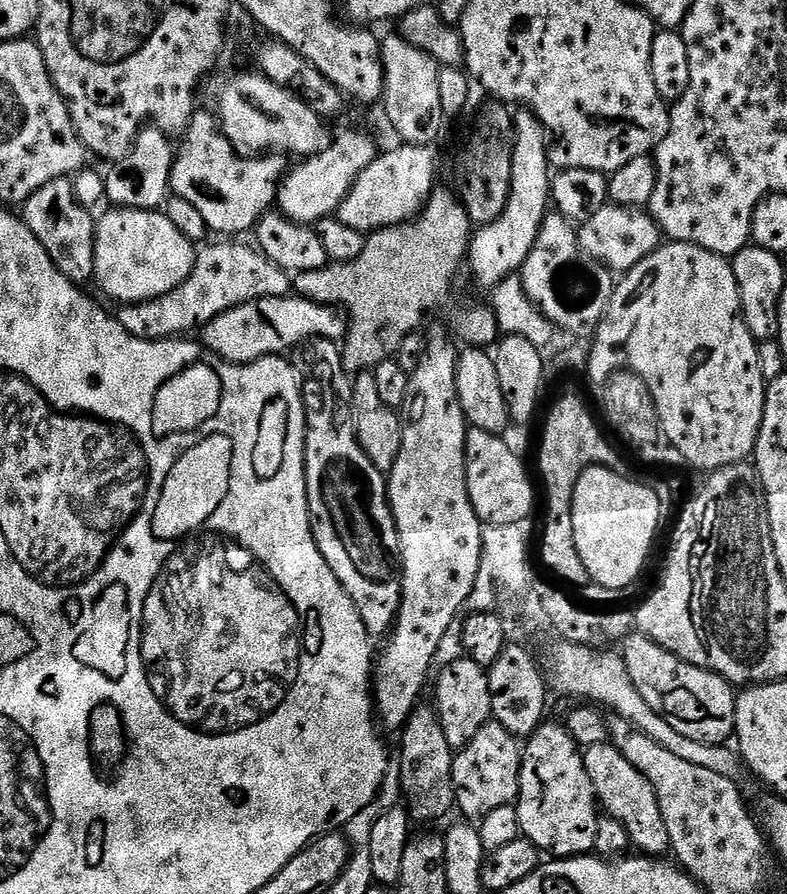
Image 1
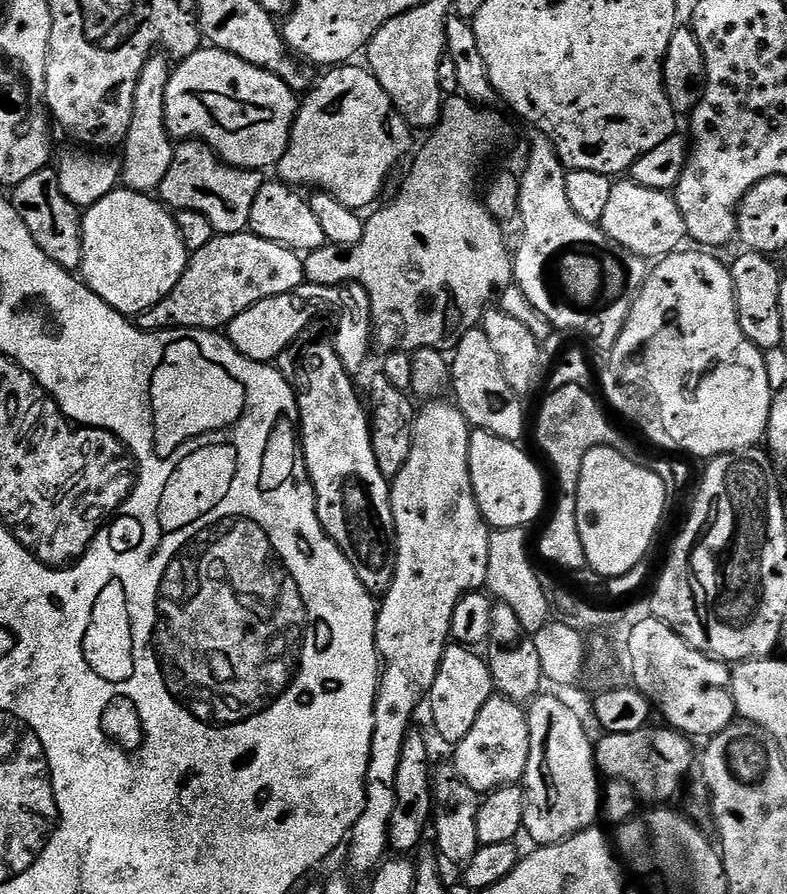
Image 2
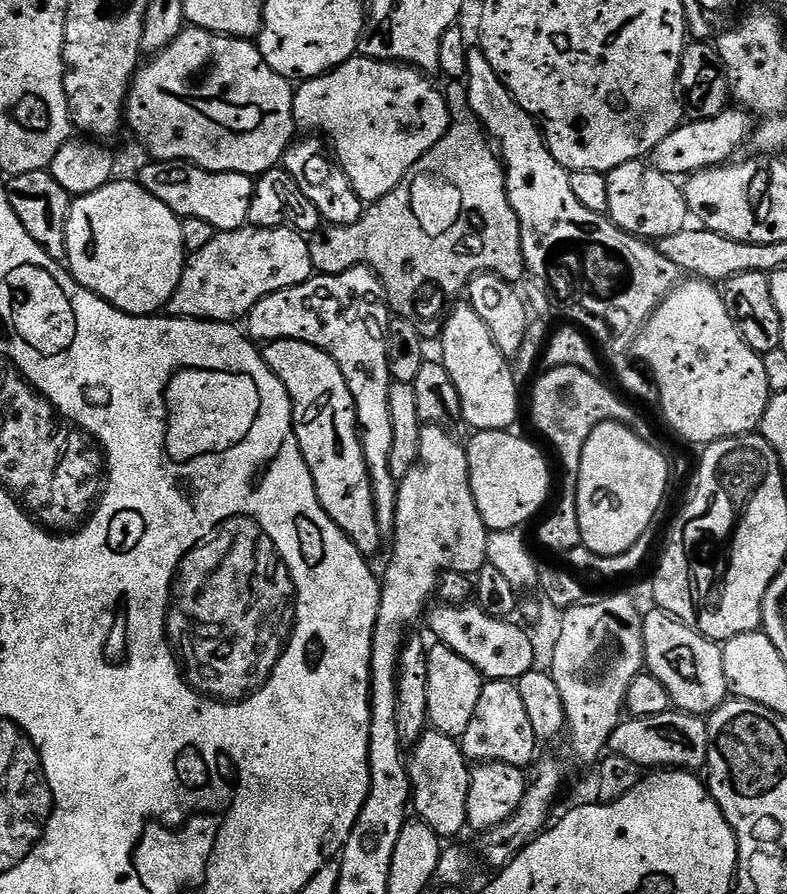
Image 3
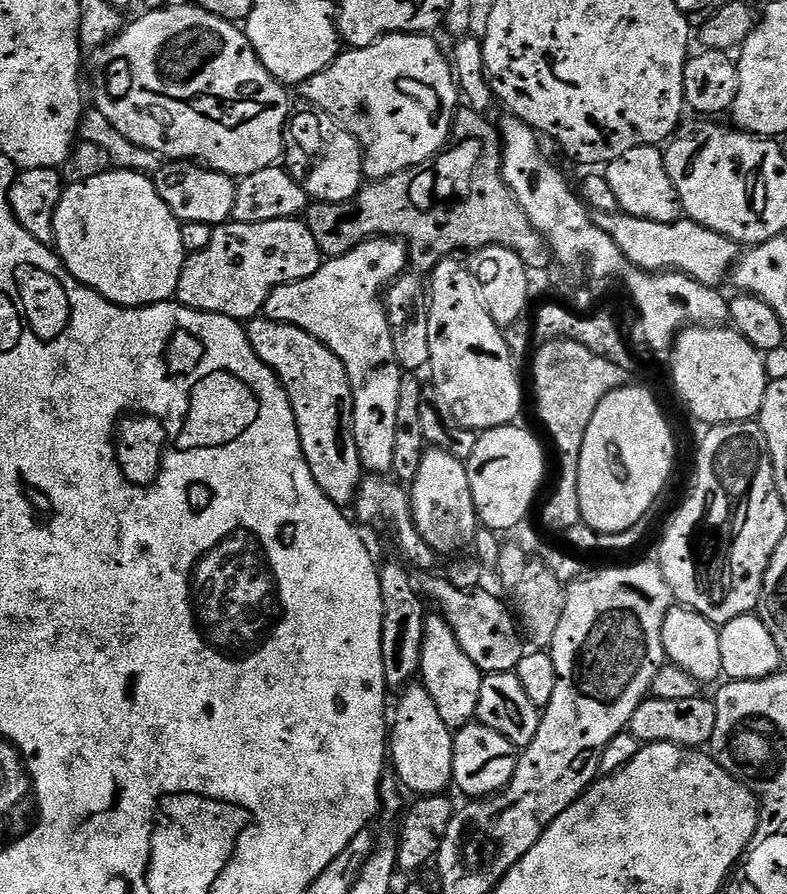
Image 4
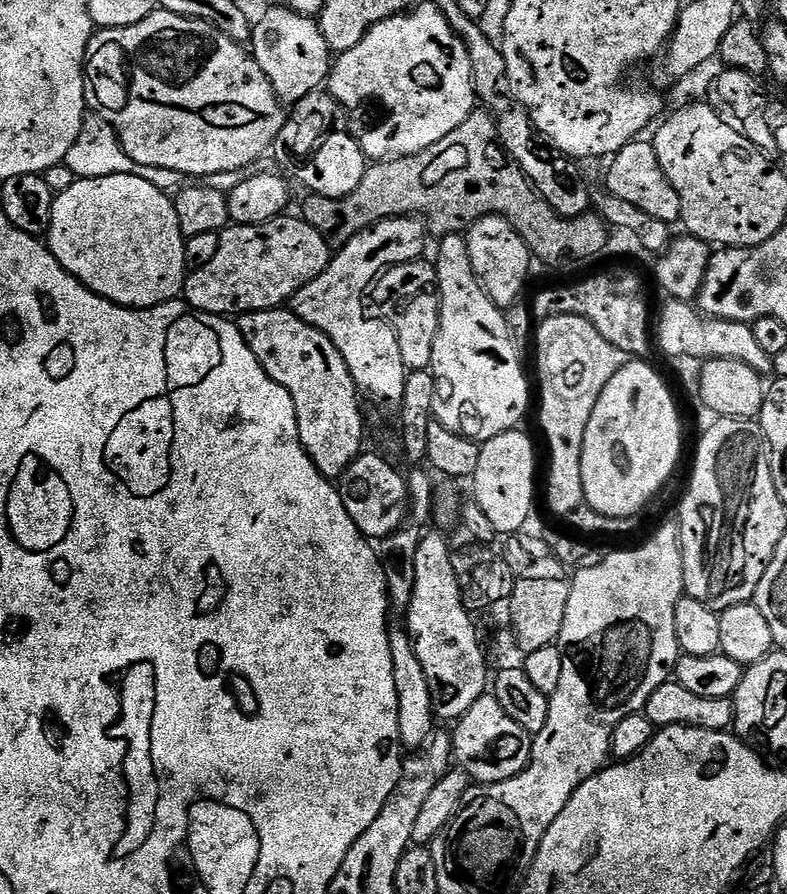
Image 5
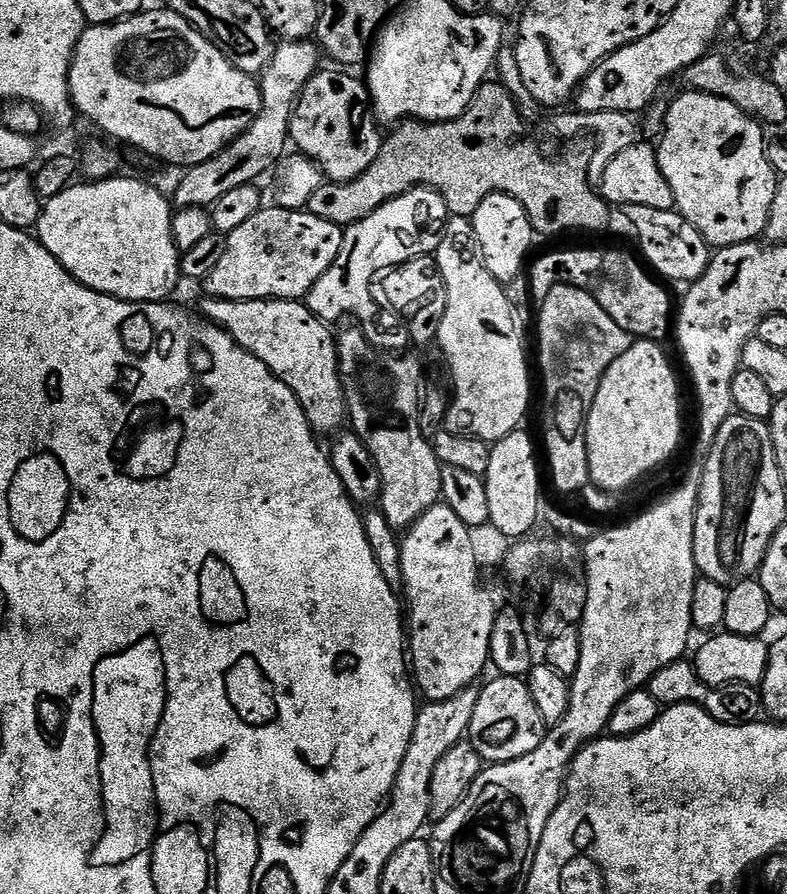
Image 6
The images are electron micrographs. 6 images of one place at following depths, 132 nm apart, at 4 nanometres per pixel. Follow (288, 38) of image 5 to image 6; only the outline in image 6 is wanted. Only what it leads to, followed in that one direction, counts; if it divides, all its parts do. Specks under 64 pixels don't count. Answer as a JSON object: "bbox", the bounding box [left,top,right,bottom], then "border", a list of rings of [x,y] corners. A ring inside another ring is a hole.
{"bbox":[170,40,321,209],"border":[[[285,40],[277,43],[272,50],[270,62],[258,77],[260,86],[260,113],[233,144],[228,144],[214,158],[201,164],[193,164],[188,172],[176,184],[176,193],[171,193],[170,200],[177,209],[211,209],[222,194],[235,190],[238,186],[256,184],[259,176],[273,171],[285,155],[290,144],[292,115],[296,113],[296,104],[300,101],[306,82],[315,76],[321,67],[321,53],[315,43],[308,40]],[[317,52],[317,53],[316,53]],[[320,64],[320,65],[319,65]]]}

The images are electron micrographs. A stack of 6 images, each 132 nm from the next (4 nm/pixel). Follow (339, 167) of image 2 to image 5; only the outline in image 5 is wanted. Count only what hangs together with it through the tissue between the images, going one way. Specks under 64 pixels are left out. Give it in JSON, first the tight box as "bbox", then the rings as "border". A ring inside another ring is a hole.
{"bbox":[326,2,477,161],"border":[[[430,2],[417,3],[411,10],[378,22],[350,50],[335,57],[326,88],[340,103],[341,109],[356,115],[354,135],[369,161],[391,160],[397,156],[418,154],[434,142],[442,142],[450,130],[458,130],[462,122],[477,107],[476,91],[472,85],[470,54],[454,34],[450,22],[442,18],[442,10]]]}

